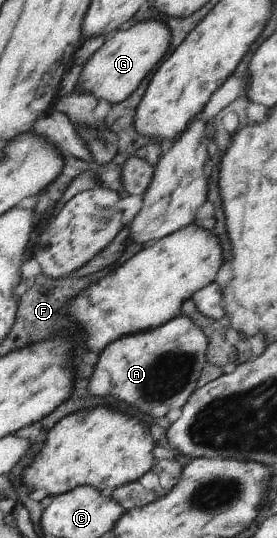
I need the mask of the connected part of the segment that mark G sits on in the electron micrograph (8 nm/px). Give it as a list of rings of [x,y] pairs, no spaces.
[[[144,19],[137,21],[127,30],[117,30],[87,60],[79,80],[81,90],[94,94],[100,102],[100,111],[109,104],[125,100],[149,74],[149,70],[161,62],[161,58],[169,50],[169,42],[171,42],[171,30],[167,28],[167,24],[158,19]]]

